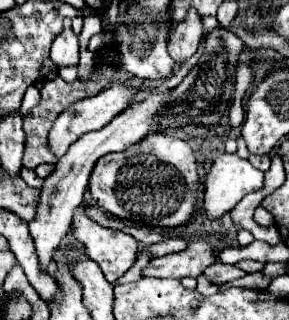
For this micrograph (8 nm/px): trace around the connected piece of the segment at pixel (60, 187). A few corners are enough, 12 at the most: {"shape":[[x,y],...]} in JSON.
{"shape":[[206,40],[180,86],[84,134],[44,178],[28,224],[40,266],[70,230],[96,160],[146,134],[220,122],[244,42]]}

